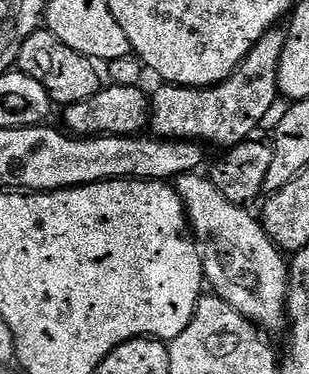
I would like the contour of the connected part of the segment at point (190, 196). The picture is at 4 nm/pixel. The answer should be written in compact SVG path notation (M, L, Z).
M192 173L180 175L177 180L177 190L183 198L183 206L187 209L190 230L193 232L194 242L203 257L203 273L210 290L219 298L224 299L230 307L237 309L250 323L255 324L260 331L286 332L289 327L289 314L287 309L287 294L289 292L289 263L284 252L275 246L274 241L267 236L267 230L262 222L250 215L247 207L238 207L217 185L213 185L210 178L202 174Z

